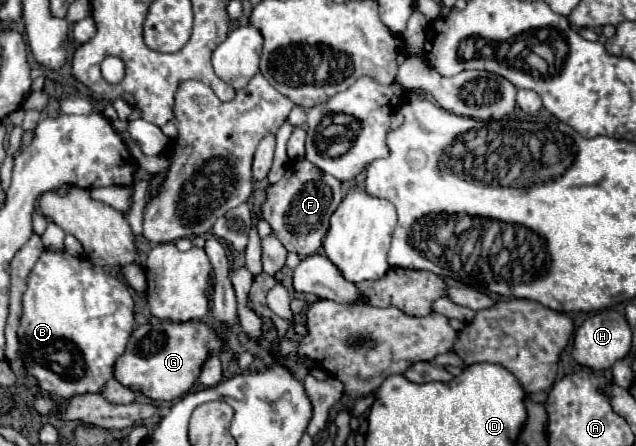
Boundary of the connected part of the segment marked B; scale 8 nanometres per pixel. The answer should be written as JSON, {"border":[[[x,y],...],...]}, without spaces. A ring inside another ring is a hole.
{"border":[[[67,252],[41,254],[27,280],[27,290],[23,294],[23,316],[17,336],[25,368],[39,380],[39,386],[45,394],[55,400],[71,400],[79,394],[103,392],[107,382],[113,378],[115,362],[123,356],[133,328],[135,302],[125,282],[83,256],[71,256]]]}

